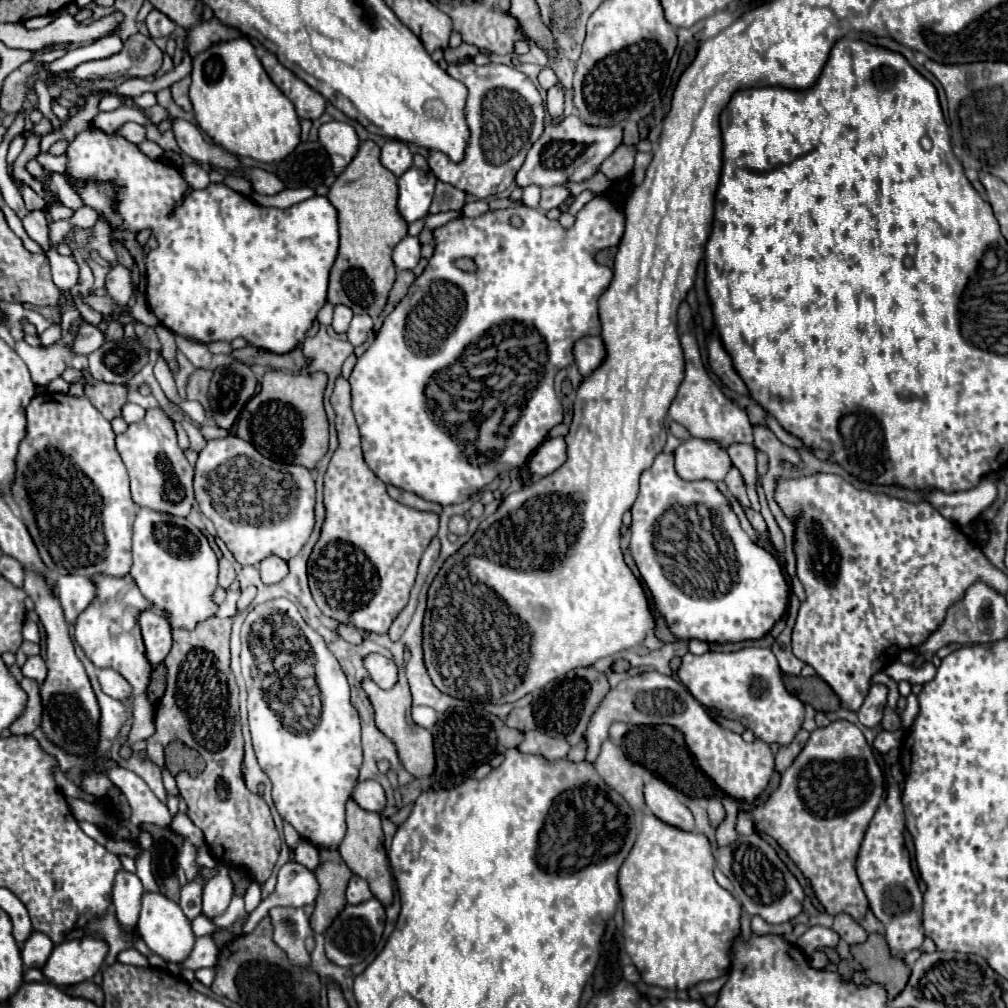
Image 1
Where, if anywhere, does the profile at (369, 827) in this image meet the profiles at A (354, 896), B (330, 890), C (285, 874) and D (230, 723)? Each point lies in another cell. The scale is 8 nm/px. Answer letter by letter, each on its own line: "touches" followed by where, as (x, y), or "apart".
A: touches (365, 881)
B: touches (345, 862)
C: apart
D: apart

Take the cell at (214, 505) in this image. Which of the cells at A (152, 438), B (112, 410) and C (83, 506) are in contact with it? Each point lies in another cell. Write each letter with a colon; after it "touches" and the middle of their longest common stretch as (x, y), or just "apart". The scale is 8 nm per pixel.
A: touches (192, 488)
B: apart
C: apart

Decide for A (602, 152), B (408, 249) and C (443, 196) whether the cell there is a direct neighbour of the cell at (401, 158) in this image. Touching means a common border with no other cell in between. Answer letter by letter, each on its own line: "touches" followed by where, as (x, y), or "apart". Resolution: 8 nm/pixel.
A: apart
B: apart
C: apart

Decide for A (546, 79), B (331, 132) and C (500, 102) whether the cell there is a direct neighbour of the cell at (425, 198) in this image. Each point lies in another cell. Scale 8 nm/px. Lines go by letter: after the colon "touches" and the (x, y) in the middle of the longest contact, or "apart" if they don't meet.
A: apart
B: apart
C: touches (434, 172)

